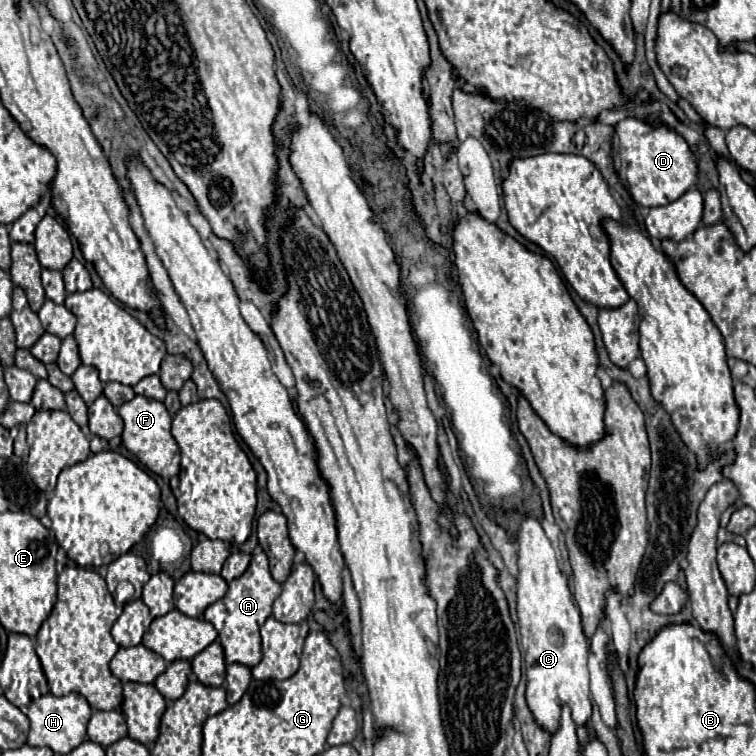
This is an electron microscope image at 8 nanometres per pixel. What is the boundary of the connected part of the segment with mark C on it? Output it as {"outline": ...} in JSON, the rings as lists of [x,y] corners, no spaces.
{"outline":[[[535,518],[521,522],[519,534],[519,576],[517,576],[517,616],[521,626],[521,644],[527,662],[527,704],[537,720],[549,732],[559,726],[561,704],[571,708],[579,726],[579,738],[587,740],[585,724],[591,718],[589,700],[589,644],[583,634],[581,612],[575,604],[569,578],[559,566],[559,552],[553,548],[543,526]]]}

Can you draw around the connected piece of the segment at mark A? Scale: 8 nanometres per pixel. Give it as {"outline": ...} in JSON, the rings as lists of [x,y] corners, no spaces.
{"outline":[[[259,550],[253,554],[247,572],[235,578],[233,582],[229,582],[229,592],[225,594],[225,598],[211,604],[205,610],[204,619],[215,626],[227,664],[243,664],[247,668],[259,664],[261,660],[259,628],[271,616],[271,604],[279,594],[281,594],[281,586],[271,578],[267,556],[263,550]]]}

